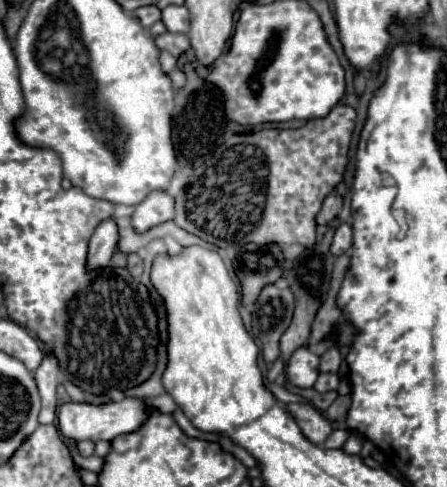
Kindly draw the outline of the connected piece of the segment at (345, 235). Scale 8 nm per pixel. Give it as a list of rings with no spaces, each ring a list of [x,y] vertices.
[[[348,224],[338,226],[336,234],[334,234],[334,242],[332,242],[332,256],[340,256],[344,252],[348,252],[352,248],[352,228]]]

